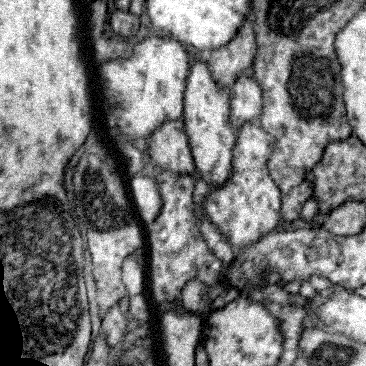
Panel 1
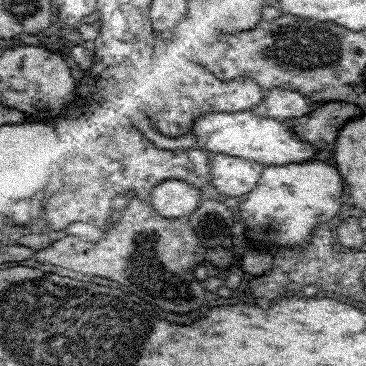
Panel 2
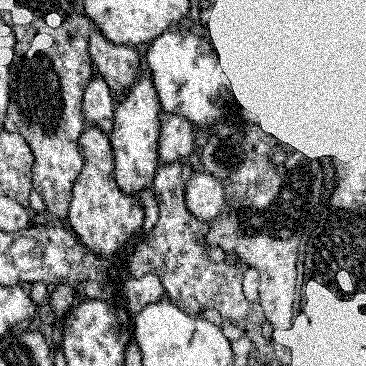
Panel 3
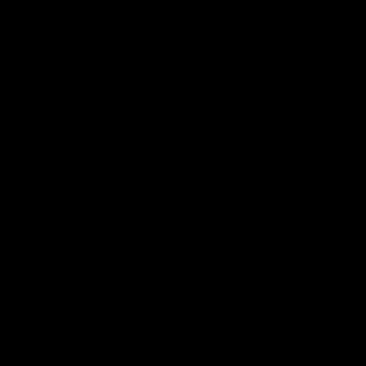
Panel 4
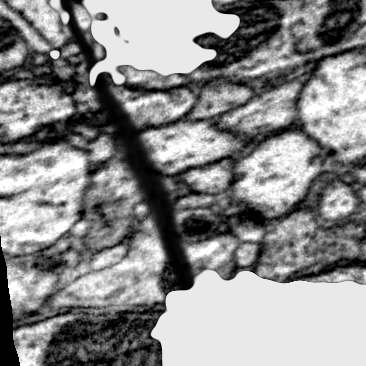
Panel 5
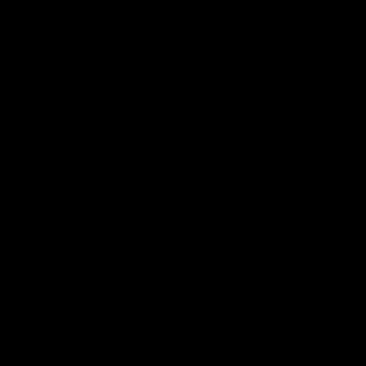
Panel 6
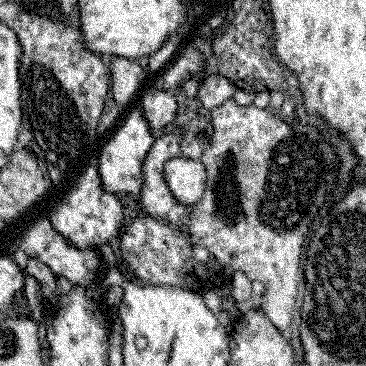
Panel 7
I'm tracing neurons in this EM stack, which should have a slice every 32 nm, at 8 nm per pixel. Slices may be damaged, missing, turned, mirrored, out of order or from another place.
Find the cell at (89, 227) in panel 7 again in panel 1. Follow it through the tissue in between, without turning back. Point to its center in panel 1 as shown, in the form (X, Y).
(247, 208)

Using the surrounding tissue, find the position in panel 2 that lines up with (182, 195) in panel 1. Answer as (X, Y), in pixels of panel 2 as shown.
(183, 161)

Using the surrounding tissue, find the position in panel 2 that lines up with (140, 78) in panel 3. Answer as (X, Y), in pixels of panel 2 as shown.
(301, 149)

